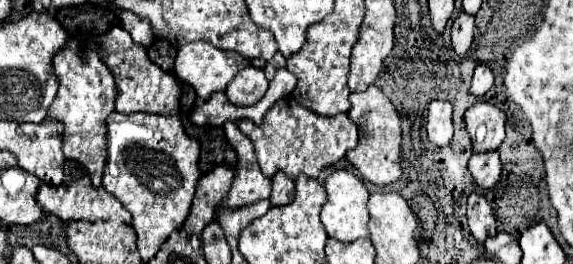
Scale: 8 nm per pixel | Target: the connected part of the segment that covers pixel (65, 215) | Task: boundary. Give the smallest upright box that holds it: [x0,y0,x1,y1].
[38,159,132,224]

